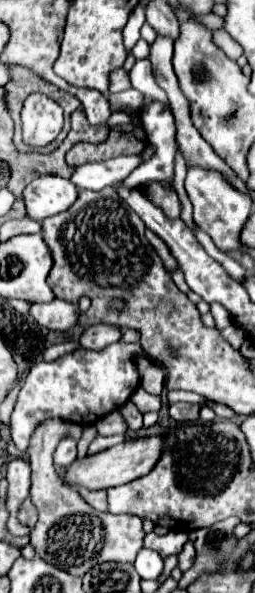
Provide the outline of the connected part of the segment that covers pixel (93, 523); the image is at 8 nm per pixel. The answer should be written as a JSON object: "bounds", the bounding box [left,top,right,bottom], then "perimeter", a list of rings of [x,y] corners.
{"bounds":[29,420,145,576],"perimeter":[[[47,420],[39,426],[29,448],[31,464],[31,500],[37,506],[39,520],[31,530],[31,546],[49,564],[65,570],[73,576],[83,576],[95,564],[103,562],[135,562],[137,552],[143,548],[145,530],[139,516],[133,514],[105,514],[93,510],[77,492],[75,486],[63,482],[53,464],[53,452],[63,438],[79,440],[83,428],[79,424],[67,424],[65,420]]]}

